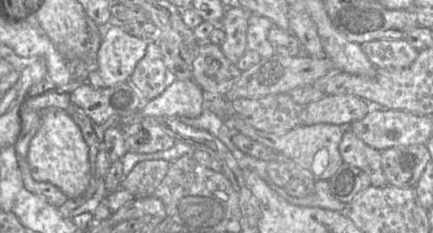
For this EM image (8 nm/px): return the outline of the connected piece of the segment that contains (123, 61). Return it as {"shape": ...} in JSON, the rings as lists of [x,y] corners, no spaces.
{"shape":[[[112,22],[104,29],[95,63],[87,74],[87,83],[94,88],[107,88],[128,81],[137,63],[146,53],[148,41],[129,35],[122,28],[123,22]]]}

